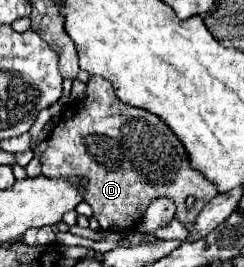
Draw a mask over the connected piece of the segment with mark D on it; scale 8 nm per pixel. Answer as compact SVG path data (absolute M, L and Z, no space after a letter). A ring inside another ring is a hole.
M91 76L87 96L61 112L61 120L47 142L47 150L41 154L43 176L65 178L73 186L79 186L105 232L117 230L127 234L135 230L145 208L157 196L169 196L177 206L175 220L191 224L197 220L201 208L217 196L217 186L209 184L201 172L191 168L189 154L181 140L173 136L173 130L159 116L123 104L113 84L101 76ZM155 176L161 178L155 182ZM81 178L89 182L81 186ZM189 196L195 196L195 206L187 212L185 200Z

